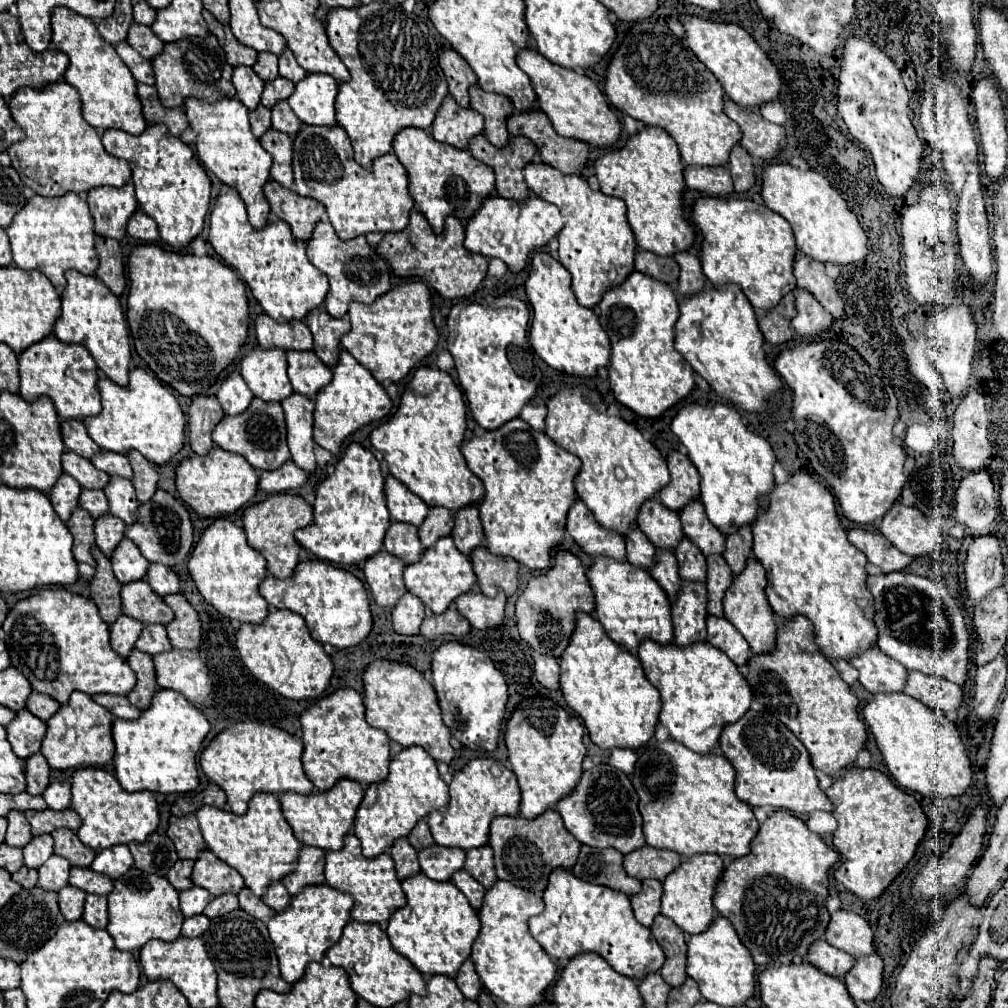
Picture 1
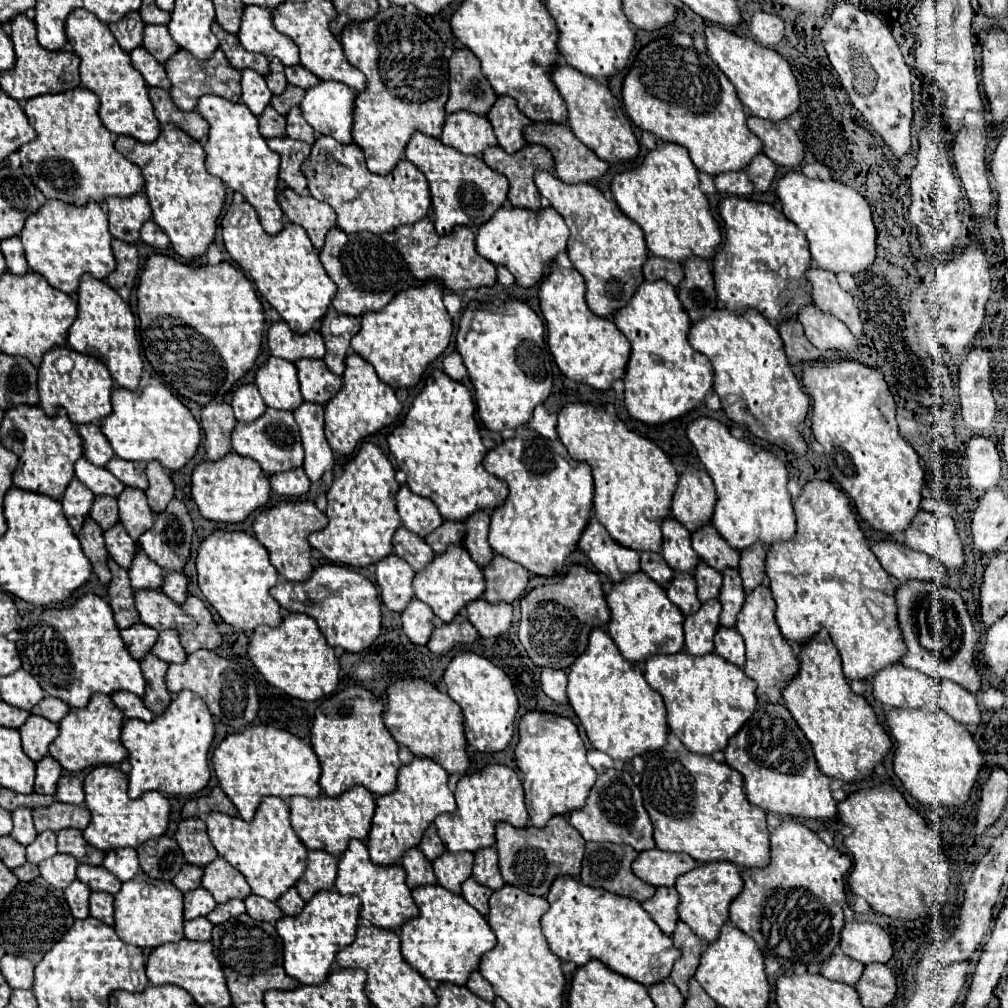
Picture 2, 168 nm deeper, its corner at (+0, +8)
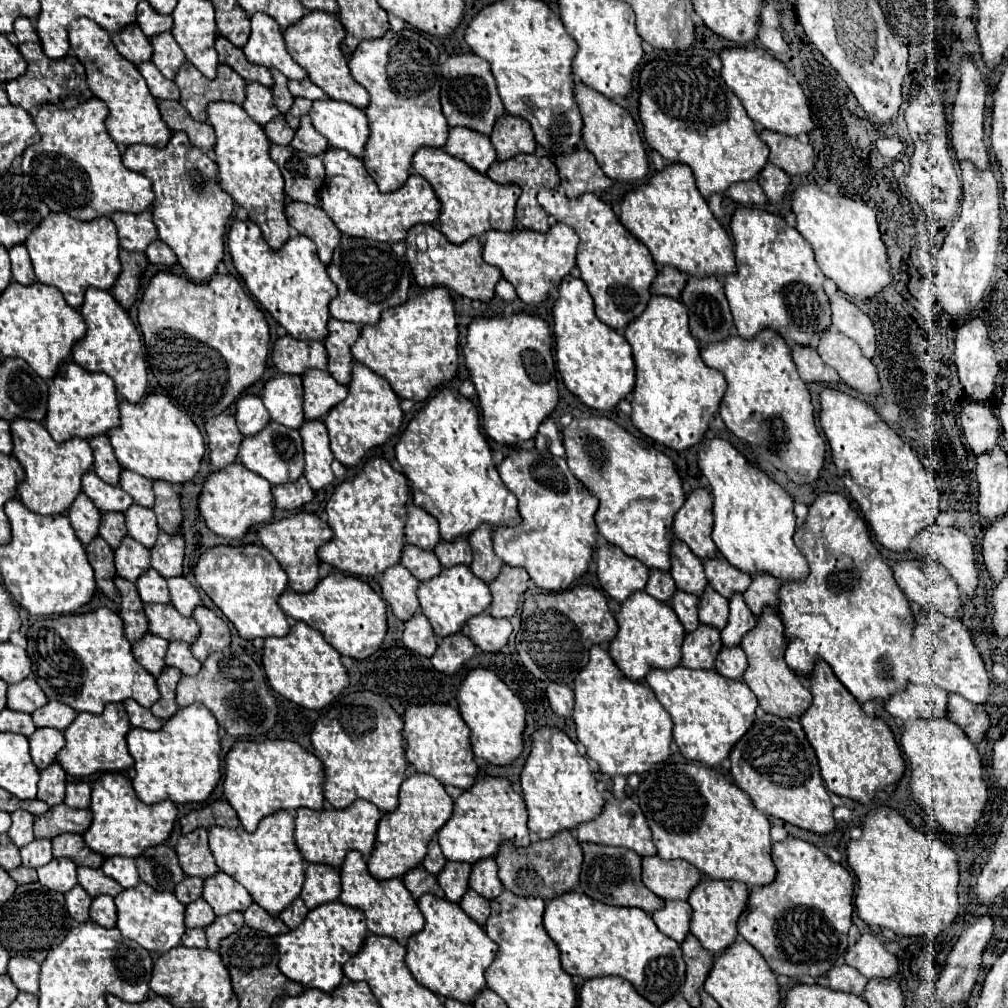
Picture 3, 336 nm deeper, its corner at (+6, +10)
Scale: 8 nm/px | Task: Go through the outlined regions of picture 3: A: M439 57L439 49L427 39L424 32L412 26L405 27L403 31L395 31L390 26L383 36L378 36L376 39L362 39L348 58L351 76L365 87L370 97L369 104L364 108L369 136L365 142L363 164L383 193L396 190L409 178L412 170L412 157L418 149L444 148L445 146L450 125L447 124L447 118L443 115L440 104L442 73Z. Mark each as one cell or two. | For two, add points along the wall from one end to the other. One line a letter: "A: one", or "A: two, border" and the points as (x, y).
A: one

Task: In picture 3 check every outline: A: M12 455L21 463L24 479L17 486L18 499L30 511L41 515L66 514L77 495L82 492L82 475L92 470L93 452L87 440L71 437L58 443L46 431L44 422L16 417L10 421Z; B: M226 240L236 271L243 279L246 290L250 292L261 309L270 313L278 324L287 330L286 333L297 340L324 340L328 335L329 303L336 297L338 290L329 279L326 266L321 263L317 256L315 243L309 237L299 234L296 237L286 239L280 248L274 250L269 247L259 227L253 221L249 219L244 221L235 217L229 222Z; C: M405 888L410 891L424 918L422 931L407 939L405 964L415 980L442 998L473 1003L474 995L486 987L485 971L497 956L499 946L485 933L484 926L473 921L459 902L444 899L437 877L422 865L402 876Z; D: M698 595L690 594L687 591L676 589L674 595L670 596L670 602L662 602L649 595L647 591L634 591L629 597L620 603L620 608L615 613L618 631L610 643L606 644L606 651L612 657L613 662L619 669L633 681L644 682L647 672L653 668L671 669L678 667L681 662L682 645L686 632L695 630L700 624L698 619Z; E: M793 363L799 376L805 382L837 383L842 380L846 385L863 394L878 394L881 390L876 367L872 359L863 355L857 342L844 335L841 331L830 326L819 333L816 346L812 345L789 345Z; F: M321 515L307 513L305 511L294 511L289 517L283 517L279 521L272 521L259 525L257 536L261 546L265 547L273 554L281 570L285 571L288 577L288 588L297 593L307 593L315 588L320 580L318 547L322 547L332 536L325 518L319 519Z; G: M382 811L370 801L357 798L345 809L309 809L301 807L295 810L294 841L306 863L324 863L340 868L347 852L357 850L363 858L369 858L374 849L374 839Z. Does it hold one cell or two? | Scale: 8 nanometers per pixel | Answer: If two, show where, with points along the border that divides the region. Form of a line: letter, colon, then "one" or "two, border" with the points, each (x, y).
A: one
B: one
C: two, border (443, 898), (435, 894), (426, 893), (416, 899)
D: two, border (669, 603), (678, 618), (685, 632)
E: two, border (815, 347), (816, 352), (838, 374), (840, 379)
F: one
G: one

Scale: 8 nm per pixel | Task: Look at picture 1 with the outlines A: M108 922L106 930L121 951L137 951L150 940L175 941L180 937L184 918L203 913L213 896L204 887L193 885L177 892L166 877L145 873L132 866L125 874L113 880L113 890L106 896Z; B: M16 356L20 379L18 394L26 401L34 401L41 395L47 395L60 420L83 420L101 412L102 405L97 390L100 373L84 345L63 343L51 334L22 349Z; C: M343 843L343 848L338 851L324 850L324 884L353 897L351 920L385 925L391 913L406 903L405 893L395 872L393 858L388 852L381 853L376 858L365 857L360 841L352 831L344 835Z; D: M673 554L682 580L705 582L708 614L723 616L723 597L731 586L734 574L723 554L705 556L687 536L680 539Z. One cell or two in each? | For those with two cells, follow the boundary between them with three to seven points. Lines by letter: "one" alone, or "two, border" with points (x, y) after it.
A: two, border (178, 892), (179, 908), (184, 917)
B: one
C: one
D: two, border (706, 556), (706, 569), (705, 581)

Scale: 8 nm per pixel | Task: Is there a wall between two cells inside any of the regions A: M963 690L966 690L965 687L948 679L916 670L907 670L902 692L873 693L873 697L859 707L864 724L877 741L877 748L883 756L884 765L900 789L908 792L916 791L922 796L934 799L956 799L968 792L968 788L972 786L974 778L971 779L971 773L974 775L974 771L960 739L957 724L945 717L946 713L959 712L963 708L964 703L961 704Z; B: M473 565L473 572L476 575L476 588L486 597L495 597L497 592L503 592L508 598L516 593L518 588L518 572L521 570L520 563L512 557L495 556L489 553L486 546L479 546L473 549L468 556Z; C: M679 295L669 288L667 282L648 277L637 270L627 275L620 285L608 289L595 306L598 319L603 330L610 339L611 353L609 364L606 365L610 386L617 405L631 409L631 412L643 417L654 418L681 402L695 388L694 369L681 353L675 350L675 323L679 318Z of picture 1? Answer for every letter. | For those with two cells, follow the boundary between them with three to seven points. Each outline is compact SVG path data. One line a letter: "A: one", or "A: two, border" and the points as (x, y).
A: two, border (902, 692), (918, 698), (944, 714)
B: one
C: one

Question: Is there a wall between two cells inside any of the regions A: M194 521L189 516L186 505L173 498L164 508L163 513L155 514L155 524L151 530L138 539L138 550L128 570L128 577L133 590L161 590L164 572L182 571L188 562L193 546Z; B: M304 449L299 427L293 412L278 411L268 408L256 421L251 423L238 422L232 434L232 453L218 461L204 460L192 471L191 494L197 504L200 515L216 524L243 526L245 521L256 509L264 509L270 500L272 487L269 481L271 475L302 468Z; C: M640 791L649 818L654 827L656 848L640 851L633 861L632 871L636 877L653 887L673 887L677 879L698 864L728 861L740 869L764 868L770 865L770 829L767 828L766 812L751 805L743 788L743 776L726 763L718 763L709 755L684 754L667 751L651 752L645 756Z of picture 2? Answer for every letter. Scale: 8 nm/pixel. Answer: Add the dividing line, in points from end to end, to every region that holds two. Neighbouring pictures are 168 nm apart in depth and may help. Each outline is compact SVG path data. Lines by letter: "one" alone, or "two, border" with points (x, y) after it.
A: two, border (139, 547), (151, 559), (163, 572)
B: two, border (232, 452), (234, 451), (252, 458), (269, 476)
C: two, border (656, 848), (670, 852), (685, 852), (698, 863)

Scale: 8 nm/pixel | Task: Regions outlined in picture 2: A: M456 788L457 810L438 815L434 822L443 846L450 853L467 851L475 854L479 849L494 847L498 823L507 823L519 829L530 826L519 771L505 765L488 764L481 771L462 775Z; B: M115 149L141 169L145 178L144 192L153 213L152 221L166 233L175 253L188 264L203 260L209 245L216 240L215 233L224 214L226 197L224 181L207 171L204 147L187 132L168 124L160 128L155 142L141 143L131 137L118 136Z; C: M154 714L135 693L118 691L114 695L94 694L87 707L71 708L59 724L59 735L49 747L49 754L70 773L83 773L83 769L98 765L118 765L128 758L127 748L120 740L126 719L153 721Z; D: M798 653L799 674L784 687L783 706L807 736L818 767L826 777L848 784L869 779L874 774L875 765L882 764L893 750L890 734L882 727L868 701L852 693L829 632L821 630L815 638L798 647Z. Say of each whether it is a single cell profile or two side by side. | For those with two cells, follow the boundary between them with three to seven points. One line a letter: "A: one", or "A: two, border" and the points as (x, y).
A: one
B: one
C: two, border (111, 696), (112, 702), (126, 718)
D: one

